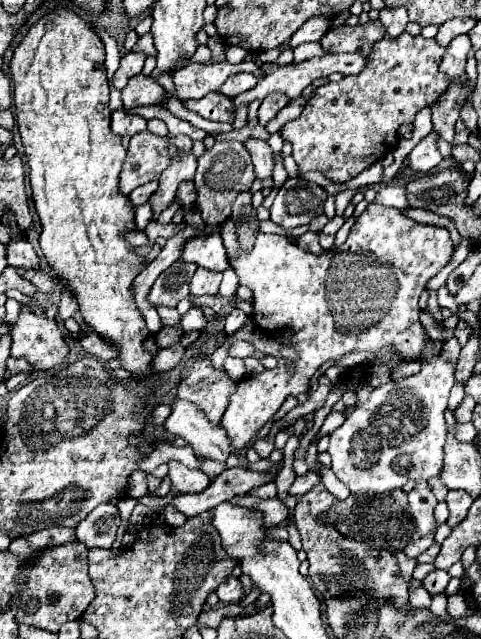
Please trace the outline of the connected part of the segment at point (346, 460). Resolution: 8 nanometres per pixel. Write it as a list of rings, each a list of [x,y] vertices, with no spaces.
[[[442,355],[424,359],[420,373],[408,379],[388,381],[386,385],[380,385],[378,389],[374,389],[366,403],[356,403],[356,411],[344,421],[342,427],[338,427],[330,435],[328,453],[332,455],[332,471],[344,485],[348,485],[348,489],[354,495],[366,495],[366,497],[388,495],[390,491],[402,489],[408,481],[416,483],[416,487],[408,493],[408,513],[416,521],[416,529],[410,535],[410,543],[416,543],[418,539],[436,531],[434,509],[438,501],[428,481],[436,477],[442,467],[442,447],[444,447],[444,437],[446,437],[444,409],[448,407],[448,393],[452,385],[454,385],[454,367],[448,365]]]

